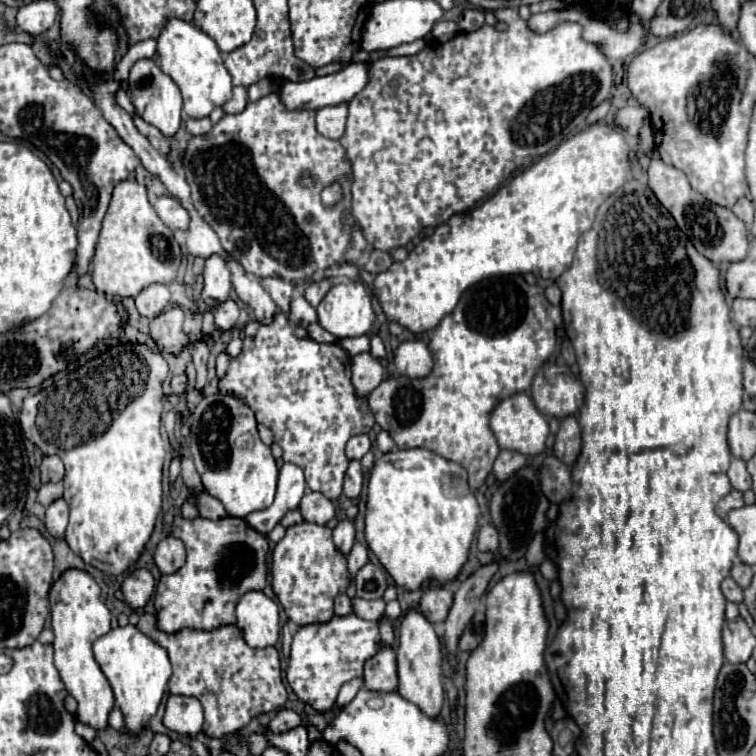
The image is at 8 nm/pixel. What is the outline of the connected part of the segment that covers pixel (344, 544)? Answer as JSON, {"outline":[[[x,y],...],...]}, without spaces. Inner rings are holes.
{"outline":[[[340,520],[332,532],[334,532],[334,544],[338,546],[338,550],[348,554],[354,544],[354,524],[350,520]]]}

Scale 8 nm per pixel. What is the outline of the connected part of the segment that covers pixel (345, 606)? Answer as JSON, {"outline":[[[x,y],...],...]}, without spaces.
{"outline":[[[346,594],[336,596],[336,600],[334,600],[334,612],[336,612],[336,616],[348,616],[348,614],[352,614],[352,600]]]}

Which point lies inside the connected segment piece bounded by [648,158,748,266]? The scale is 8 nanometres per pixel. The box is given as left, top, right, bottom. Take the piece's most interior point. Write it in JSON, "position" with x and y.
{"position":[716,233]}

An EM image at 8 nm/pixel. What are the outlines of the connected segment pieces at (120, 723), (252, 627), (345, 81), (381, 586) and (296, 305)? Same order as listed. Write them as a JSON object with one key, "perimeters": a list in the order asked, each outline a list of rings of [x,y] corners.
{"perimeters":[[[[114,707],[109,716],[109,725],[115,730],[121,731],[127,734],[127,730],[125,728],[124,717],[119,708]]],[[[248,592],[236,606],[236,626],[252,648],[268,648],[278,642],[280,616],[274,600],[262,592]]],[[[352,62],[346,68],[328,74],[328,76],[316,76],[312,80],[306,82],[284,82],[278,88],[278,94],[282,96],[282,102],[288,108],[298,108],[298,110],[320,110],[326,106],[336,106],[342,102],[350,102],[358,92],[362,92],[362,88],[366,88],[366,84],[370,82],[370,62]]],[[[368,562],[360,568],[360,572],[356,576],[356,590],[358,590],[360,598],[364,598],[364,600],[382,598],[386,588],[388,588],[388,574],[380,564]]],[[[294,296],[292,308],[290,308],[290,320],[294,324],[308,328],[308,324],[318,320],[318,314],[316,314],[316,308],[304,296]]]]}

